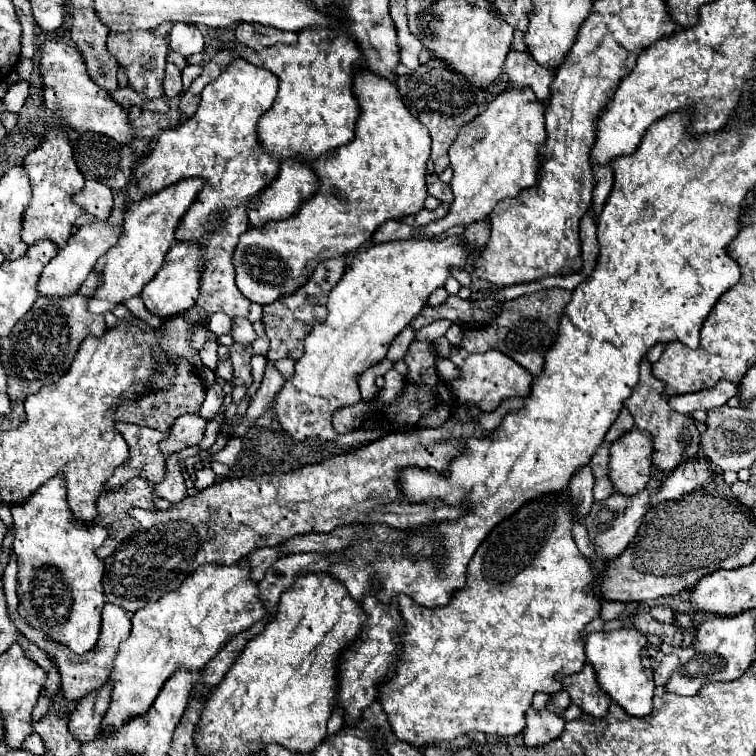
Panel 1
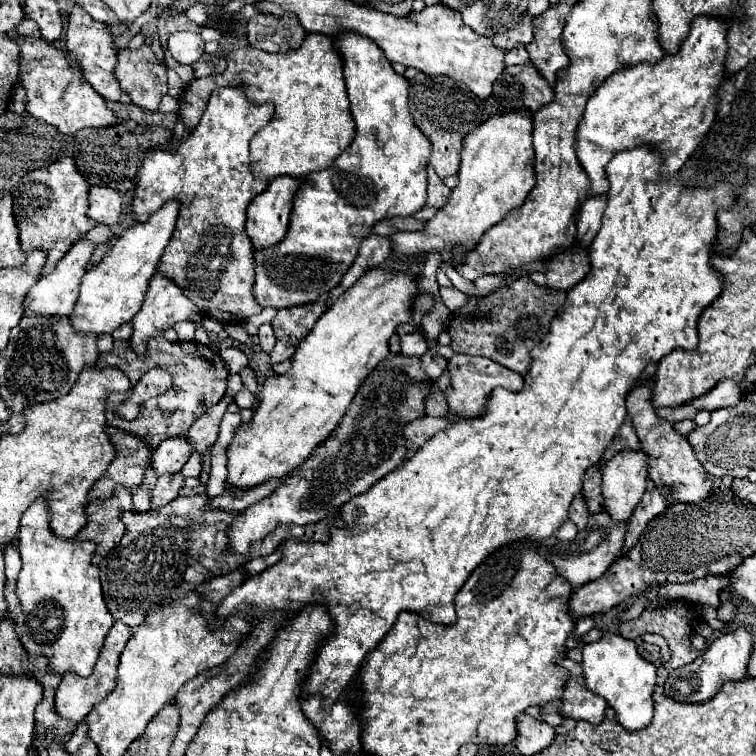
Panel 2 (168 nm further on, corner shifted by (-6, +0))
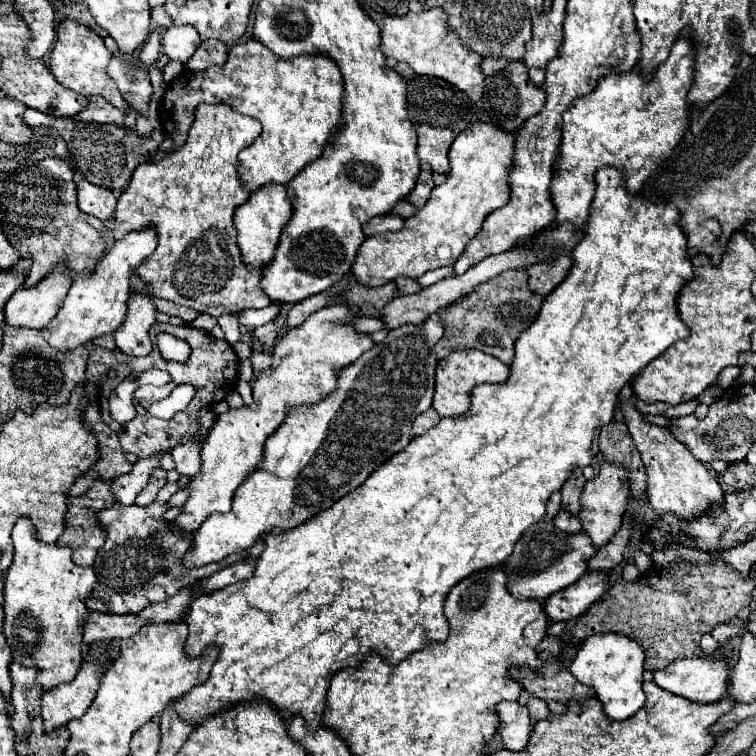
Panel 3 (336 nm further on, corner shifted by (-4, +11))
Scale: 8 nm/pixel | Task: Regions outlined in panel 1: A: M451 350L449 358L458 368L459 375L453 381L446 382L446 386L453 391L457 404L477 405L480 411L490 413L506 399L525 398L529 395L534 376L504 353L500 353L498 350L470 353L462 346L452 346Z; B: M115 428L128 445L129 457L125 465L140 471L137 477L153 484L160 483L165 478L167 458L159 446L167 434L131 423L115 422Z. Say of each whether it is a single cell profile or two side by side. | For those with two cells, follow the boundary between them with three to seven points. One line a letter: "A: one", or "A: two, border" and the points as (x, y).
A: one
B: one

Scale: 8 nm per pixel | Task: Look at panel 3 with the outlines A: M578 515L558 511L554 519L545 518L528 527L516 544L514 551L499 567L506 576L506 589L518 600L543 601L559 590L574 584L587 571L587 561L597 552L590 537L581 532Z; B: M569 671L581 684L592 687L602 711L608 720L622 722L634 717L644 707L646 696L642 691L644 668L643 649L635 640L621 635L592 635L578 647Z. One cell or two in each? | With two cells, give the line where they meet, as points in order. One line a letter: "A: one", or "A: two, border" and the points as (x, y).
A: two, border (552, 520), (553, 525), (558, 530), (567, 533), (580, 531)
B: one

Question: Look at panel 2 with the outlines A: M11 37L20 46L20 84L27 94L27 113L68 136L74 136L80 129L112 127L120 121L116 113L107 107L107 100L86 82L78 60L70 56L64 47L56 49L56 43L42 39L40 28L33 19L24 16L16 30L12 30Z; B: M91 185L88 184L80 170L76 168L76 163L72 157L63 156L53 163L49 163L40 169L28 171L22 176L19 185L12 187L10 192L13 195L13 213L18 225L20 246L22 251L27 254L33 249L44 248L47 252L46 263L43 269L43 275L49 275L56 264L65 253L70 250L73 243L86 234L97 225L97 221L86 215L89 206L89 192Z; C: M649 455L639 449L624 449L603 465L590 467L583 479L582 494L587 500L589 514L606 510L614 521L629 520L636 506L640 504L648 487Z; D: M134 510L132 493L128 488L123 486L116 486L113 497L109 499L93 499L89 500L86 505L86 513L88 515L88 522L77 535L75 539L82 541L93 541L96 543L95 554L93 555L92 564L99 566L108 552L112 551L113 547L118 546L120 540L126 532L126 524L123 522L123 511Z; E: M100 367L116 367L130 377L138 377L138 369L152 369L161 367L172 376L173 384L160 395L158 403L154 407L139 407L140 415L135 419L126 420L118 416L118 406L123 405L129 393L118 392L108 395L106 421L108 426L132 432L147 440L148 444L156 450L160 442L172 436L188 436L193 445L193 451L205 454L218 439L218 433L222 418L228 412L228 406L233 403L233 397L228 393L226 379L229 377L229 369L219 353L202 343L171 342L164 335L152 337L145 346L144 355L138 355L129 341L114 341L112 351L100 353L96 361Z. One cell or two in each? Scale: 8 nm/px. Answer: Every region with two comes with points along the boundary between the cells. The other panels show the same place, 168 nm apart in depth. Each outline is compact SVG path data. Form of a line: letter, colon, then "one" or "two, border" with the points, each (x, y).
A: one
B: one
C: two, border (603, 468), (601, 471), (603, 509)
D: one
E: two, border (225, 390), (221, 397), (188, 428), (186, 431), (187, 435)

